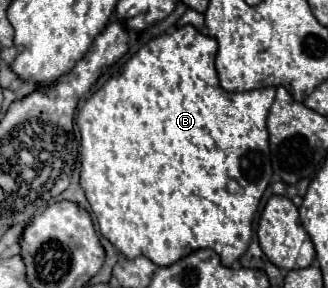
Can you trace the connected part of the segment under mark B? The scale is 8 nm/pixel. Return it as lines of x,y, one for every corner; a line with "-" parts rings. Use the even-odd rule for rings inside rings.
191,24
175,30
173,34
163,34
153,40
149,40
137,54
133,54
121,68
119,74
113,74
97,92
91,94
91,98
85,100
83,108
77,114
77,126
81,130
80,141
80,185
85,190
85,196
97,216
101,234
109,238
109,242
125,256
125,258
137,258
137,256
147,256
153,260
157,266
171,266
183,256
191,254
193,250
199,248
211,248
215,250
225,266
231,266
239,256
245,254
245,250
251,244
251,224
253,216
257,212
259,200
271,180
271,160
269,160
269,134
267,134
267,114
271,108
271,102
275,100
273,86
269,88
259,88
259,90
249,90
249,92
227,92
221,88
217,70
215,70
215,54
217,54
217,42
211,36
201,34
195,30
-
237,180
241,186
241,192
229,194
227,192
227,182

